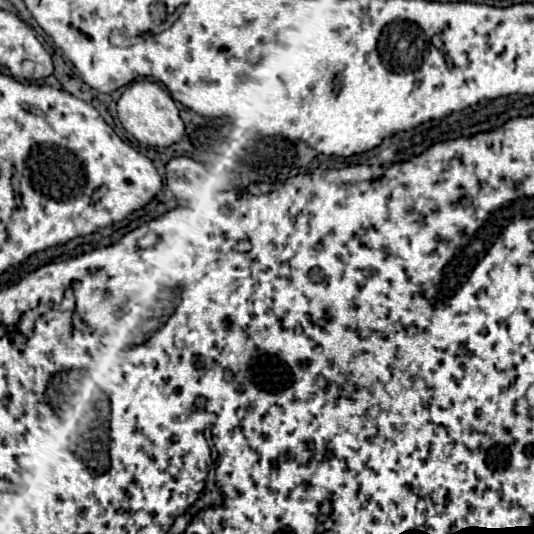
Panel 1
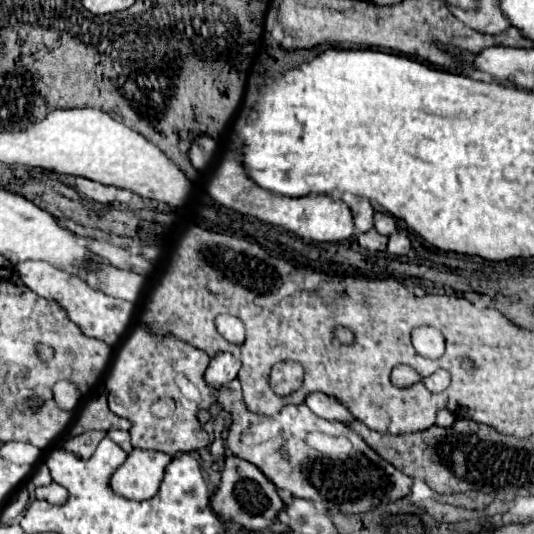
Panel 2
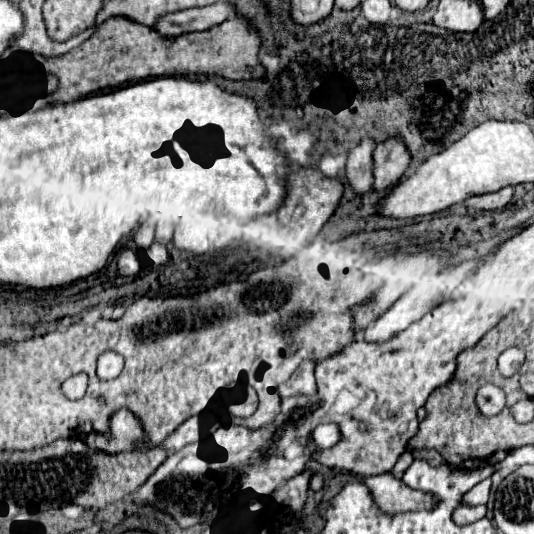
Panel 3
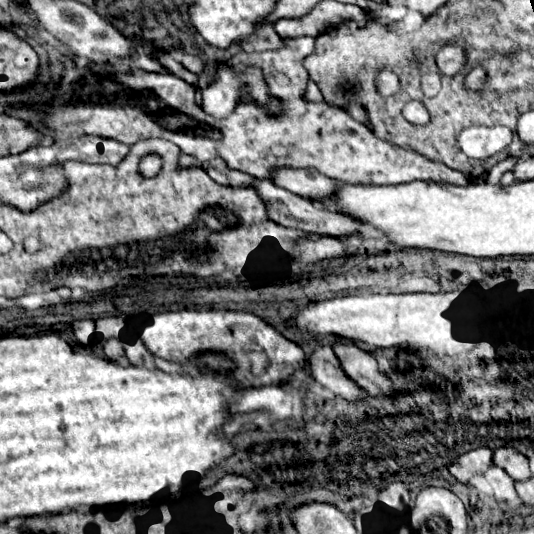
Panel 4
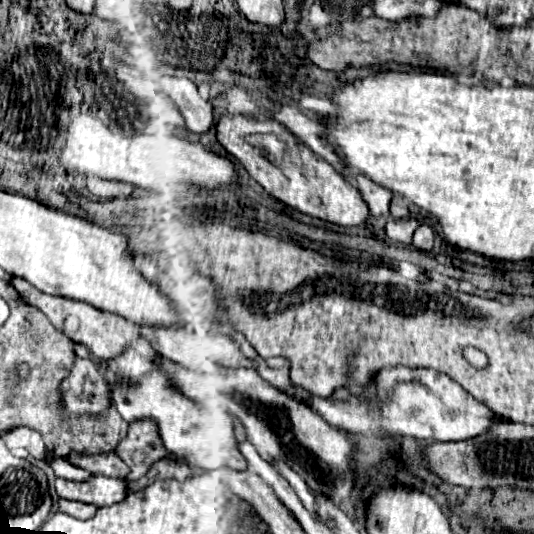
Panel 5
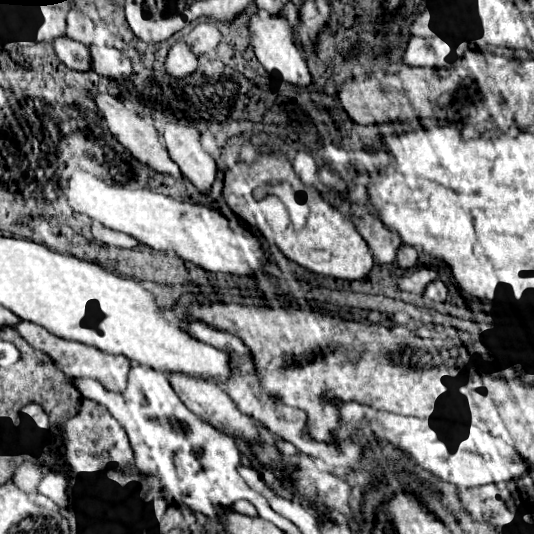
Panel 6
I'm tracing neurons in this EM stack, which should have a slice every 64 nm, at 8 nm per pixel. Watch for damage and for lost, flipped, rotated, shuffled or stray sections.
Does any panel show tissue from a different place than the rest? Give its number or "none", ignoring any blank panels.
1

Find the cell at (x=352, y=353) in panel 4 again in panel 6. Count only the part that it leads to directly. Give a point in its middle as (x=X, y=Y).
(x=139, y=136)

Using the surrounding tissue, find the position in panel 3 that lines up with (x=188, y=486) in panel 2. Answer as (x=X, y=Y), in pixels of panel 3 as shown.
(x=342, y=505)

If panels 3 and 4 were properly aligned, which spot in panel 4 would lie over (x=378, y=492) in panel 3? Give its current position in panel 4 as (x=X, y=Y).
(x=244, y=29)

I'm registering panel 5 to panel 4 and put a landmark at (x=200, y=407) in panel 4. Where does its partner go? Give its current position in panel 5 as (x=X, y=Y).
(x=328, y=133)

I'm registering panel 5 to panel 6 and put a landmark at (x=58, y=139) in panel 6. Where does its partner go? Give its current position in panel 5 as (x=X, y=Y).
(x=66, y=90)

